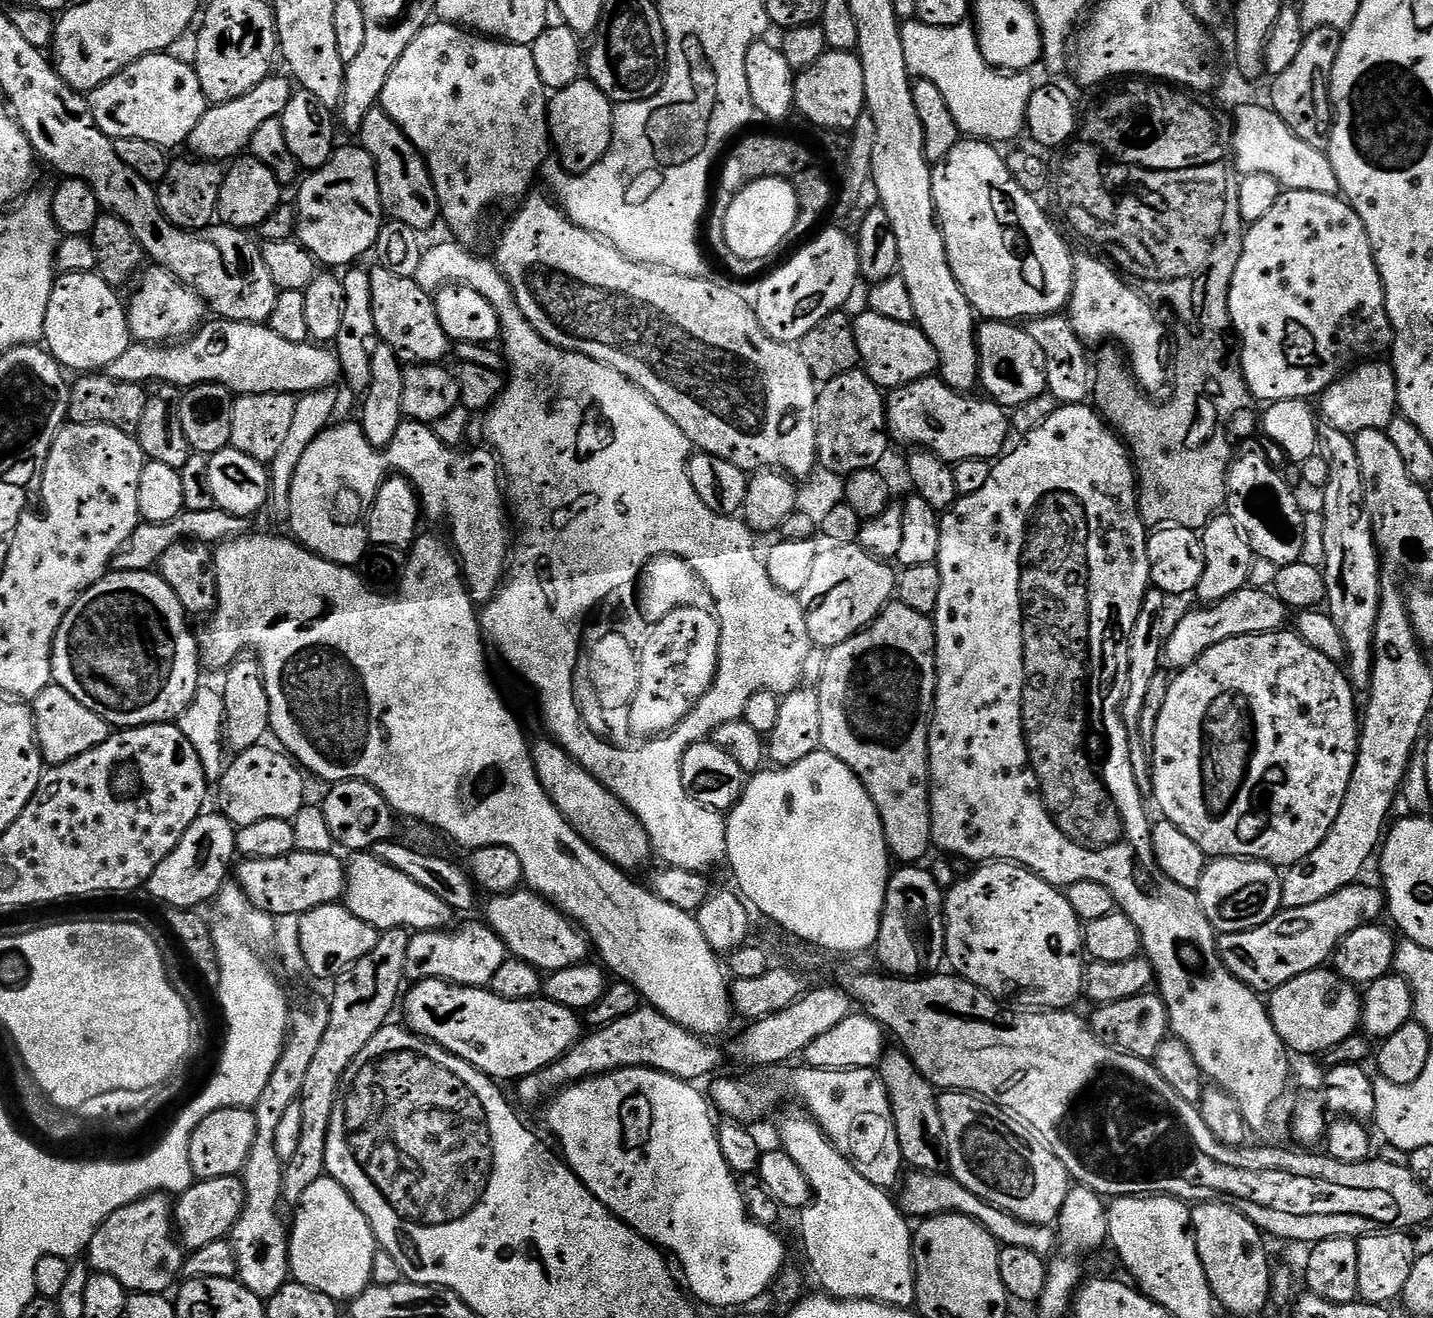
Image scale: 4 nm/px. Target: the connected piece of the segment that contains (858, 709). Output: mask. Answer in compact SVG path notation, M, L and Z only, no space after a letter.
M899 602L889 603L888 607L861 632L842 642L838 646L827 649L826 658L822 660L822 678L816 688L818 694L818 707L822 713L822 738L820 747L823 751L834 754L866 786L870 798L880 815L880 821L884 827L884 837L888 843L889 853L900 859L899 863L904 866L916 866L927 854L932 843L932 801L930 799L930 777L928 775L928 725L932 723L932 707L936 704L936 626L932 616L918 614L918 610L910 610L910 606Z

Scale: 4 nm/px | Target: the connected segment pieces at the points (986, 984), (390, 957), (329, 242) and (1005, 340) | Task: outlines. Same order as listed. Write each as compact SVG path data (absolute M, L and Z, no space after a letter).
M984 862L973 876L957 879L955 886L947 889L944 898L944 950L947 963L952 963L951 971L955 975L978 986L989 996L1001 1001L1017 1000L1017 1005L1028 1010L1068 1010L1076 999L1081 999L1084 990L1084 973L1086 971L1086 953L1084 951L1084 933L1082 921L1074 914L1067 895L1053 884L1047 884L1040 876L1035 876L1028 868L1007 862Z
M391 928L388 932L380 932L374 950L334 981L336 989L330 995L328 1005L328 1029L318 1046L318 1054L314 1054L314 1062L310 1062L310 1071L306 1073L306 1082L302 1082L300 1091L298 1103L302 1110L302 1134L298 1140L298 1151L284 1166L282 1200L285 1205L299 1204L306 1189L314 1186L314 1182L318 1182L318 1178L327 1173L326 1142L332 1115L342 1100L342 1085L354 1058L358 1058L358 1054L366 1050L370 1038L374 1038L374 1034L378 1034L378 1030L389 1023L388 1015L401 999L400 983L405 983L406 980L404 971L409 939L410 932L406 928Z
M337 147L322 167L309 171L299 181L299 188L300 193L294 199L296 236L298 243L321 265L340 270L355 265L359 256L367 252L369 255L375 249L386 213L380 205L374 158L370 158L365 148Z
M984 320L976 330L976 349L980 359L979 387L985 388L987 395L995 400L1001 408L1011 410L1022 406L1022 402L1030 402L1030 398L1038 398L1048 391L1048 371L1046 370L1046 354L1034 338L1030 338L1027 327L1007 320Z

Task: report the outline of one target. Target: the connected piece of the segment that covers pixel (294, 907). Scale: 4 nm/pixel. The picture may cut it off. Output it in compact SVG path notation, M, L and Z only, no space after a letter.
M295 851L282 858L244 860L241 865L238 883L246 898L273 918L299 918L323 904L335 904L343 897L346 887L345 861L340 861L332 852L306 854Z

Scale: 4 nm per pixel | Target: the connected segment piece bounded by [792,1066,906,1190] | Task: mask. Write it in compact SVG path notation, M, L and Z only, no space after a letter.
M800 1066L792 1076L792 1084L804 1099L807 1115L815 1120L828 1135L829 1142L851 1162L862 1178L866 1178L866 1182L874 1182L874 1186L885 1190L895 1189L901 1183L906 1165L898 1146L898 1130L894 1126L888 1091L880 1081L879 1071L871 1068L822 1070Z

